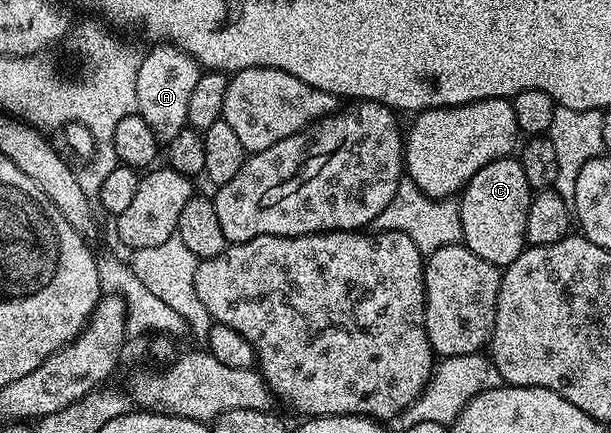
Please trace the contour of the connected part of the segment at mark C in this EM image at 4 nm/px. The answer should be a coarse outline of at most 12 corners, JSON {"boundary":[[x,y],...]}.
{"boundary":[[518,159],[481,166],[458,197],[462,243],[512,264],[533,190]]}

